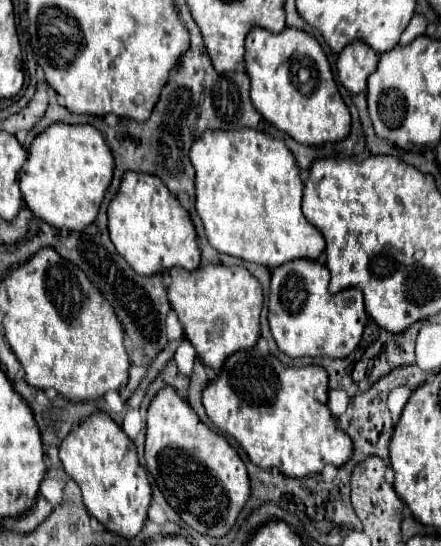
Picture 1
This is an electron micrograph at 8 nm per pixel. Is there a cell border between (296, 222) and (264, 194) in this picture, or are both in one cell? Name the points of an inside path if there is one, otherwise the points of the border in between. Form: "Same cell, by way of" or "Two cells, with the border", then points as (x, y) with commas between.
Same cell, by way of (274, 213)

